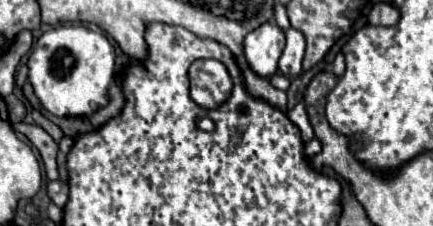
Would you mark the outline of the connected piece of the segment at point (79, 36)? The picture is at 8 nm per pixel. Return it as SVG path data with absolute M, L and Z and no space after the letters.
M63 23L42 33L28 57L28 79L42 107L58 117L90 117L108 103L108 87L114 79L114 47L101 31L92 31L81 23Z

